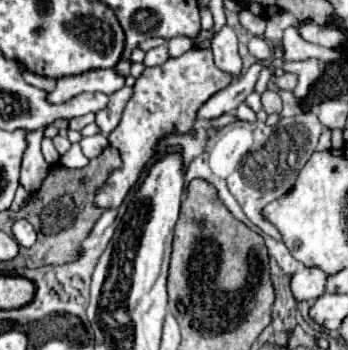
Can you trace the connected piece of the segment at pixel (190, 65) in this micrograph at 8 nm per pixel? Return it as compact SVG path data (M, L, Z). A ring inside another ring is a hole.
M191 49L177 59L167 59L159 67L147 67L135 81L133 95L127 101L123 117L109 135L109 145L121 153L123 165L109 175L105 187L95 195L93 205L101 211L117 209L127 191L137 181L145 163L151 159L159 139L167 133L191 133L199 107L217 91L231 83L231 75L217 69L209 49Z

